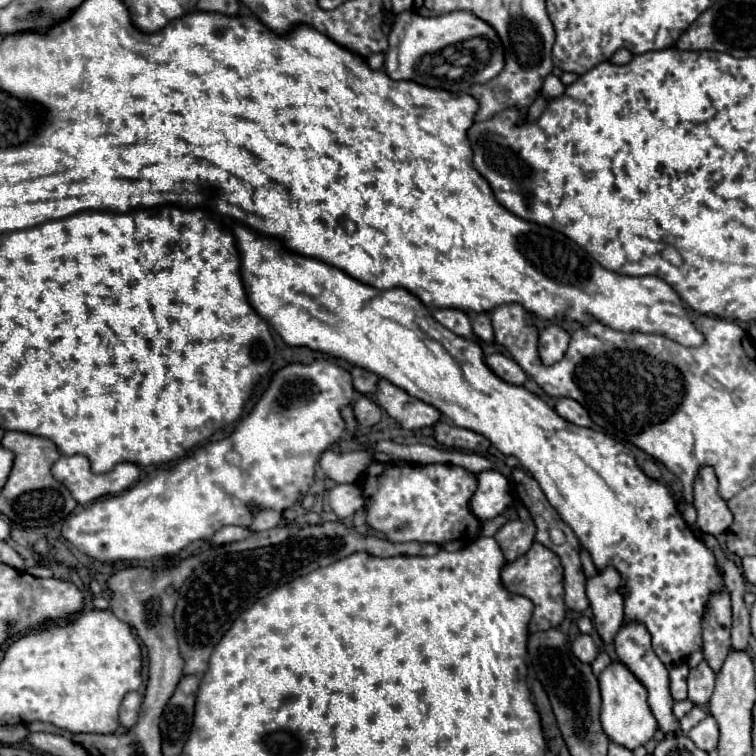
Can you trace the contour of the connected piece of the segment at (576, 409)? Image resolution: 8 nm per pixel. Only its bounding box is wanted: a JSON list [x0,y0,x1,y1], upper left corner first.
[554,398,592,426]

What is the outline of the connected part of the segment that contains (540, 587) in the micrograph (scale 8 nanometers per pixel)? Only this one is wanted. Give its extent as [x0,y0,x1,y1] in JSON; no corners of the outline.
[502,542,567,632]

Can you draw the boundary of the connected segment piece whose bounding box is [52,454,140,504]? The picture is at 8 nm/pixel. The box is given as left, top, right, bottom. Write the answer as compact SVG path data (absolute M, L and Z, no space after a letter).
M82 454L62 456L52 466L52 476L68 486L78 504L88 504L106 494L118 494L138 480L138 466L122 462L106 474L92 474L90 462Z

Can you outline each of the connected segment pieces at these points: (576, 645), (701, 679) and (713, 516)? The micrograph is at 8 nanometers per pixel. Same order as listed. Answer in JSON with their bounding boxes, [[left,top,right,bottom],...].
[[572,634,598,664],[688,662,714,706],[694,466,732,536]]

